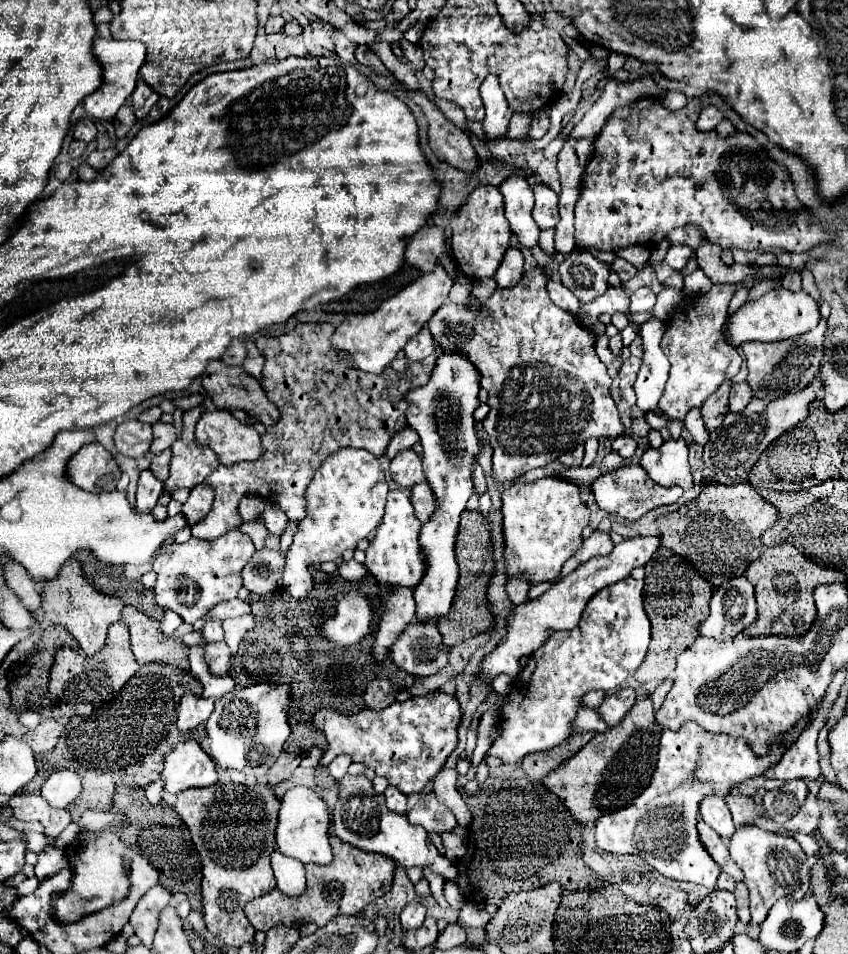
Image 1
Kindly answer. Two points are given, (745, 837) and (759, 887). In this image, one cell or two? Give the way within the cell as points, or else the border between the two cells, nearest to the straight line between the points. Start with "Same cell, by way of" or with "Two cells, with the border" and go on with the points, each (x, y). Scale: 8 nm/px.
Same cell, by way of (759, 858)

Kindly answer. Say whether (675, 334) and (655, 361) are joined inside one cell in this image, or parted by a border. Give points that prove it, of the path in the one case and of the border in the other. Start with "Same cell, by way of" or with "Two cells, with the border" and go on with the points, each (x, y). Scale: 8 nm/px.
Two cells, with the border (659, 401), (662, 394), (665, 393), (665, 385), (671, 368), (670, 361), (662, 352), (660, 346), (663, 333), (665, 333), (666, 323)

